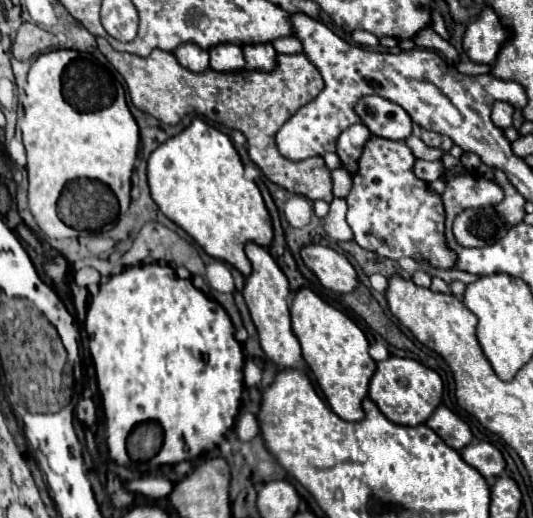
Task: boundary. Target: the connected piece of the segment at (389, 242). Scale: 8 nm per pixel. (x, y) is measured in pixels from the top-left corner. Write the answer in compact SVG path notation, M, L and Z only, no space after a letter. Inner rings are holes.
M372 137L358 161L354 185L348 203L348 225L354 231L354 241L380 257L398 261L400 257L426 259L434 267L452 269L456 255L444 241L444 207L440 195L426 191L426 183L414 177L414 155L404 141Z

